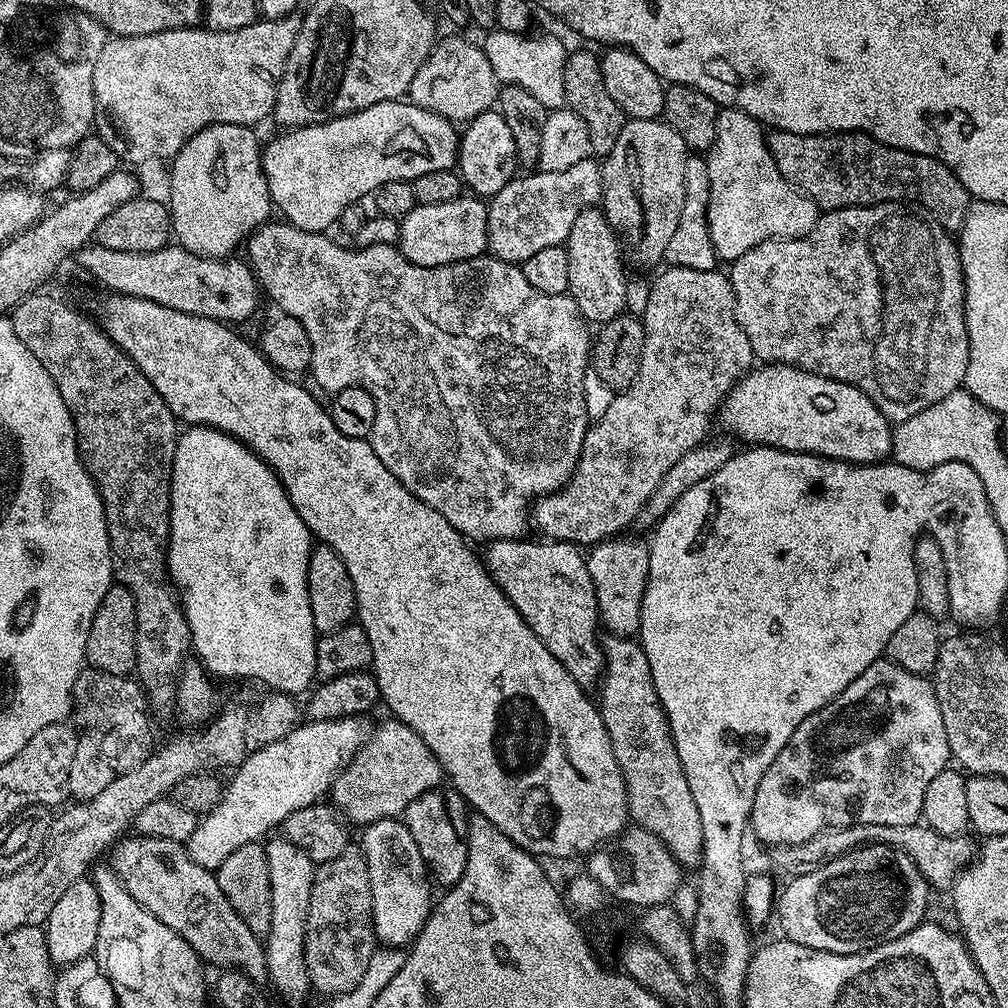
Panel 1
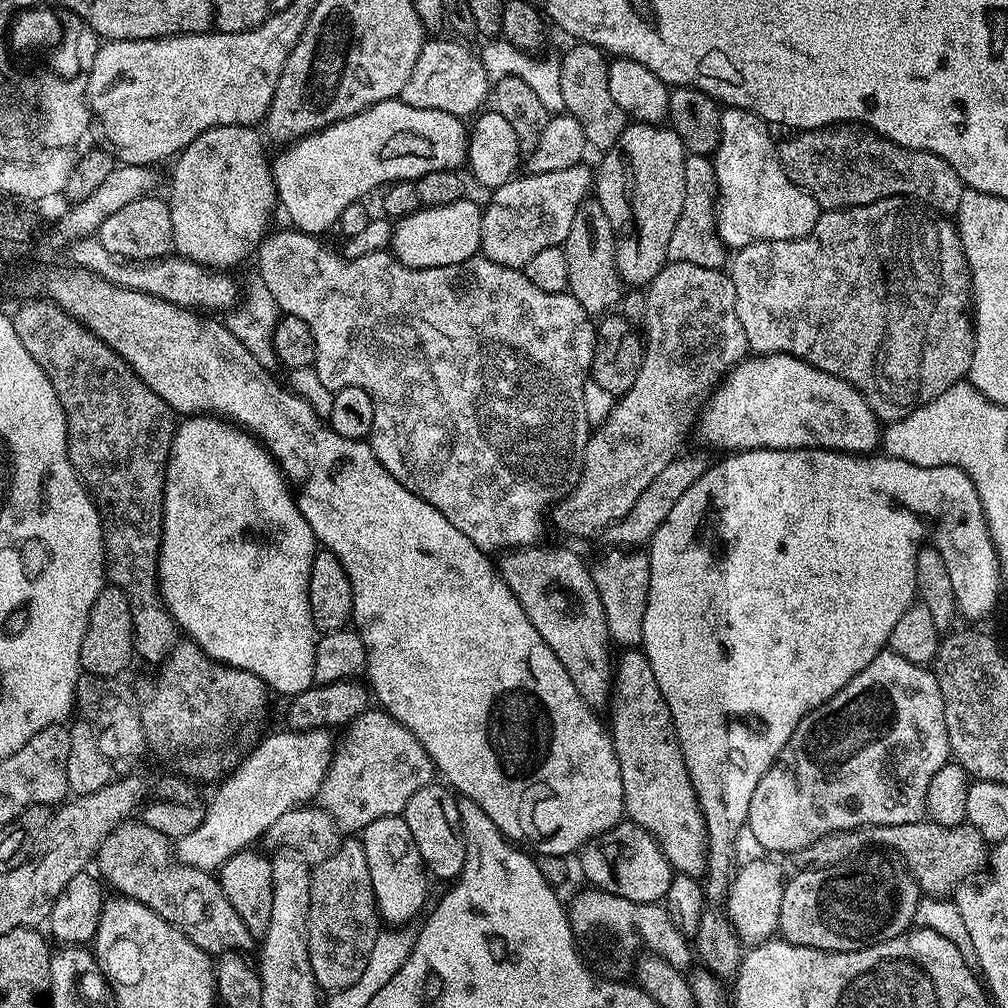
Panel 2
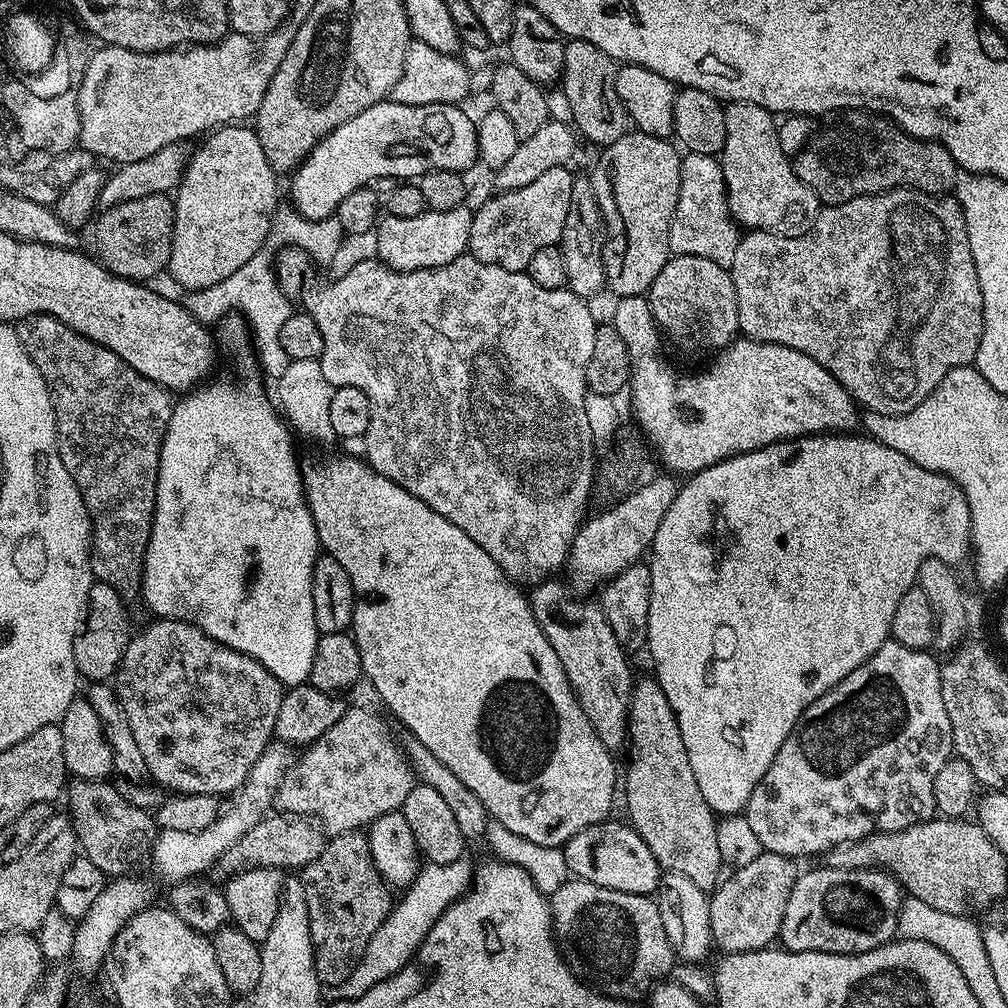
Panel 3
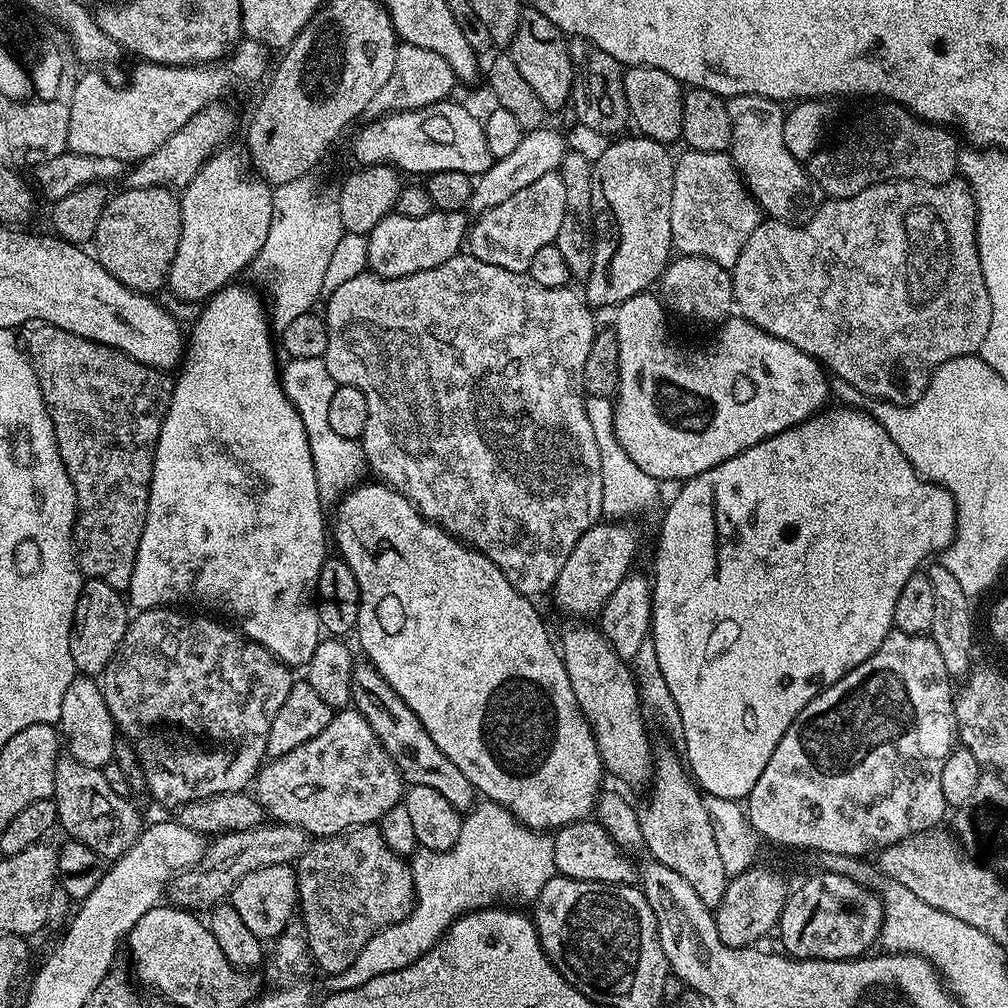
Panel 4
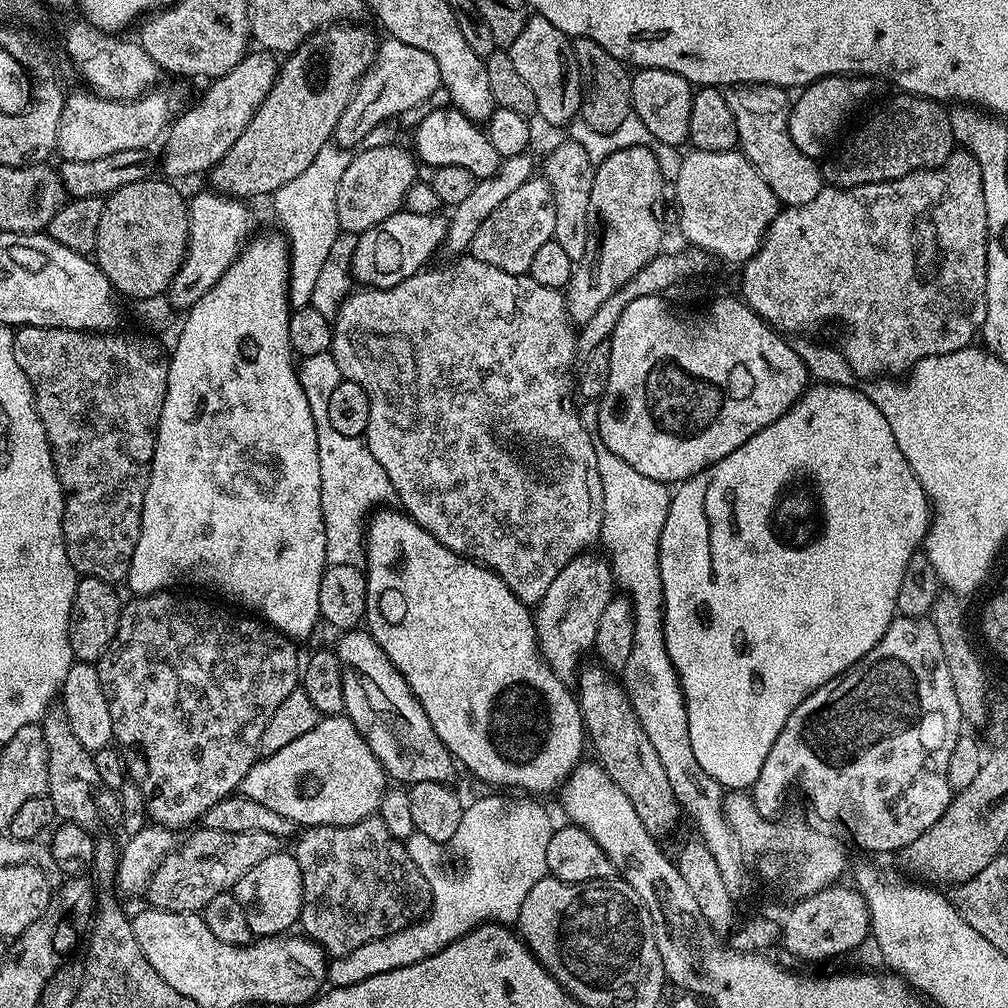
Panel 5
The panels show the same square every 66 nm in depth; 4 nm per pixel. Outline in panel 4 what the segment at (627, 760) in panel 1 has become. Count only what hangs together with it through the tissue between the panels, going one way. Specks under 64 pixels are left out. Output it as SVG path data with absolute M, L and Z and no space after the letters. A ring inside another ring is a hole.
M672 748L655 749L648 797L644 805L638 808L643 845L653 855L651 857L655 863L670 866L674 874L686 878L686 882L694 886L694 894L702 898L705 906L715 910L722 902L730 878L722 867L718 842L714 842L714 826L708 812L708 800L702 795L678 752L677 756Z

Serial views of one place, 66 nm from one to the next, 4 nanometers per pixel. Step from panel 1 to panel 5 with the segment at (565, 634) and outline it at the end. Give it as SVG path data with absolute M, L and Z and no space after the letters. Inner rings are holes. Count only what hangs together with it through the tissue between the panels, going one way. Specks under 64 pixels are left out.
M592 662L592 665L581 667L578 673L580 688L578 687L578 699L580 701L580 713L584 719L584 731L587 743L596 751L595 759L600 767L606 770L606 774L613 782L620 787L622 794L630 798L634 810L638 810L638 818L642 818L642 826L646 826L649 834L657 838L663 838L667 832L676 828L676 823L682 817L682 809L676 794L670 786L670 778L666 778L666 766L662 766L662 758L658 758L658 750L654 750L654 742L646 738L646 730L642 730L642 724L638 722L638 714L634 714L634 706L628 697L623 683L616 680L609 669L599 663Z

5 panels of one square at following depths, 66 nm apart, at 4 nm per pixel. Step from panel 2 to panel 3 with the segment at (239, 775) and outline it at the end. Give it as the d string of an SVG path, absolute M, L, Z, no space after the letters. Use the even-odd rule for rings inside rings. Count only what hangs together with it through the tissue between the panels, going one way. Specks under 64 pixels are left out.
M276 740L269 744L262 755L259 756L258 762L251 767L246 782L243 783L242 787L231 793L231 796L227 799L226 803L228 804L226 808L224 809L223 807L217 813L214 822L212 822L210 826L206 826L205 830L200 830L197 833L187 833L184 830L162 830L157 835L156 841L150 849L150 861L152 860L153 870L156 871L162 879L170 880L170 884L175 886L185 880L199 877L201 874L204 874L207 868L209 871L209 869L215 867L216 860L220 858L230 846L236 845L239 838L242 838L242 835L246 834L246 831L260 823L265 817L265 814L271 809L275 801L276 791L285 773L293 763L294 756L291 756L290 752L292 752L291 747L280 741Z

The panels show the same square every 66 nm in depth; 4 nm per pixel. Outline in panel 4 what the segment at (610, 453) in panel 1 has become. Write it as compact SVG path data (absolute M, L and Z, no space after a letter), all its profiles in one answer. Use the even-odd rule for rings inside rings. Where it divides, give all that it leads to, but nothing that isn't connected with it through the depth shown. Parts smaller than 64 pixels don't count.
M677 255L661 274L658 292L671 311L673 308L678 315L685 316L688 320L705 320L713 326L729 319L734 308L731 271L718 266L718 262L701 256Z

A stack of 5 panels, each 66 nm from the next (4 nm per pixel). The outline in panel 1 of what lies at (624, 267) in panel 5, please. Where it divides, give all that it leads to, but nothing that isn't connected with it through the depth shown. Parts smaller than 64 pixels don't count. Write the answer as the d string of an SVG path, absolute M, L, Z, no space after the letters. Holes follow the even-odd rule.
M628 118L622 126L622 134L618 134L618 142L614 142L614 150L603 157L600 169L600 180L604 183L602 211L608 217L608 223L622 237L627 255L632 255L640 264L661 263L666 246L670 246L670 237L674 235L674 230L678 230L678 218L682 218L686 194L686 162L689 155L686 142L682 142L682 134L678 134L678 130L671 128L663 119Z

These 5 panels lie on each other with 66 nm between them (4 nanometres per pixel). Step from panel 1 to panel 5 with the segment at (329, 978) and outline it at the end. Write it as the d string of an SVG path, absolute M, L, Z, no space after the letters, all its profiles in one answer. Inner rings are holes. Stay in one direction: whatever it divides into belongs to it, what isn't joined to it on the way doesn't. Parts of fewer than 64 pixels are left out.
M379 814L375 816L367 816L362 822L354 822L350 826L334 826L333 824L317 824L308 826L303 829L304 832L300 836L300 841L294 847L294 855L298 866L302 870L302 882L304 883L304 904L300 907L299 927L304 927L307 939L315 940L329 957L335 958L345 956L354 950L358 950L358 946L366 946L366 942L374 942L383 936L394 934L403 928L409 928L410 925L418 920L424 919L428 914L428 909L432 907L432 895L430 894L430 886L426 882L426 878L422 874L422 870L418 870L418 866L410 858L410 854L404 849L403 840L395 840L390 834L390 830L386 830L386 822L382 822Z

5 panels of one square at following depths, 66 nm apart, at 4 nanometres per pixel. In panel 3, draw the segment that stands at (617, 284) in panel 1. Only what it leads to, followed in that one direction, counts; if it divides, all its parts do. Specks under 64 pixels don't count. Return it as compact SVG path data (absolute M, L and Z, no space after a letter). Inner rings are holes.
M577 175L572 182L573 211L566 214L566 226L562 230L562 238L558 247L562 250L562 258L566 262L568 275L567 289L576 296L593 298L605 291L604 282L604 245L606 229L604 215L600 213L598 198L594 194L594 186L587 175Z

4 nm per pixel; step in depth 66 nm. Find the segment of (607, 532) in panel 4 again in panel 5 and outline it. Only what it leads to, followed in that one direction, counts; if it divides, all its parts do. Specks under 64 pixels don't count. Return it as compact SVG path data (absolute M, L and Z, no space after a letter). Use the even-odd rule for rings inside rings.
M581 554L566 566L562 566L562 574L550 582L550 590L534 608L536 622L536 638L540 642L540 653L558 678L571 681L582 667L584 655L593 651L598 634L598 621L602 619L602 610L612 600L614 581L612 565L603 555Z

